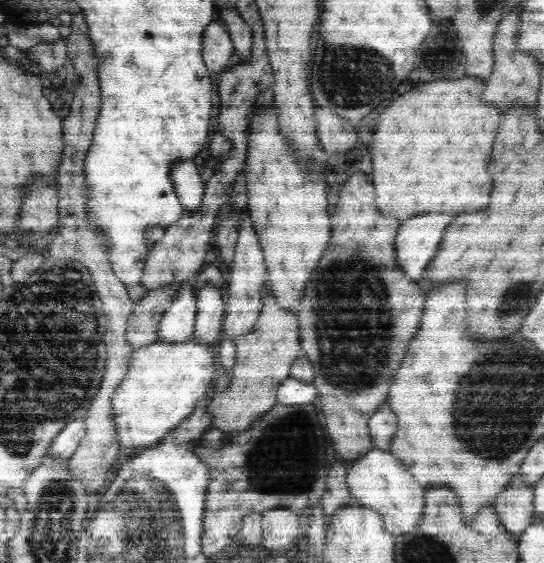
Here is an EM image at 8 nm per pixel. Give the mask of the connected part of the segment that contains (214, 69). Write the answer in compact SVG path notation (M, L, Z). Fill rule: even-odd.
M212 22L203 31L202 56L211 75L227 70L235 61L233 40L224 25Z

